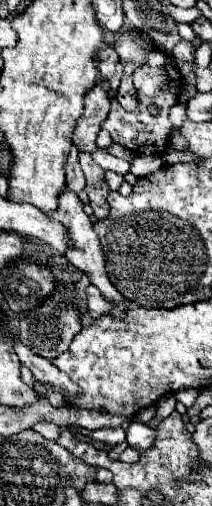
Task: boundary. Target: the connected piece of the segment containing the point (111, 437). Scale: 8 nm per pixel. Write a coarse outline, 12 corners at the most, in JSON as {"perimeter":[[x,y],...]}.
{"perimeter":[[121,427],[91,431],[93,441],[117,445],[125,439]]}

